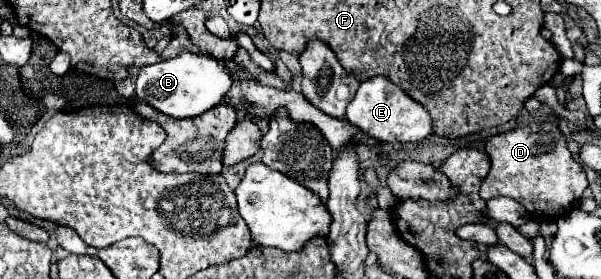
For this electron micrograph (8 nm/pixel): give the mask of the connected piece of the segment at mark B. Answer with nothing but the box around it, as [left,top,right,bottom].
[135,50,233,118]

